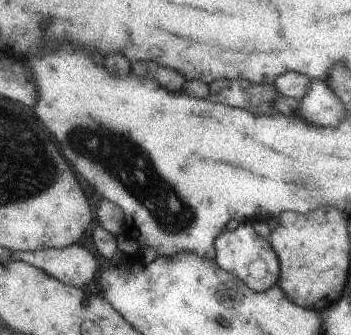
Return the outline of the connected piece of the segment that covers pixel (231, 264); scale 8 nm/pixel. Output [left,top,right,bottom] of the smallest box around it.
[213,223,280,292]

